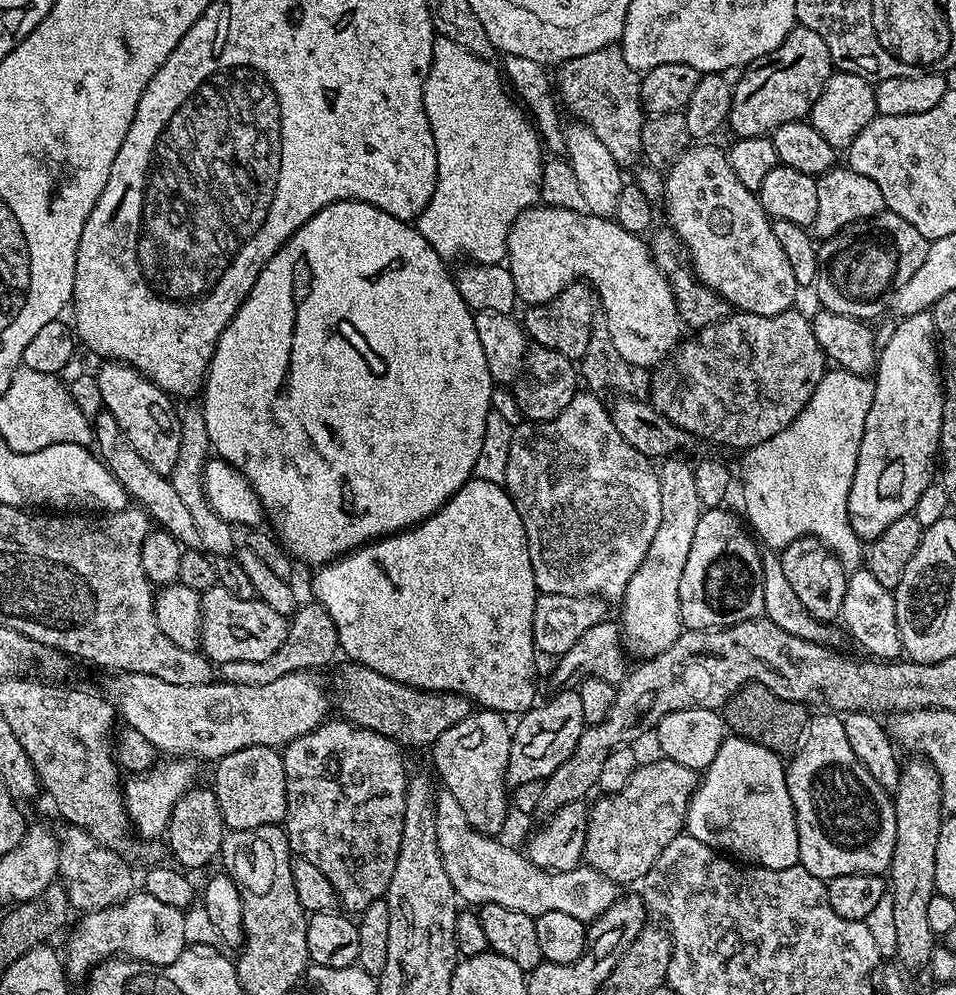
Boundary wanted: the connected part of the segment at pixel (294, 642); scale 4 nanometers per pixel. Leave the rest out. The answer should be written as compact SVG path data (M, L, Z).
M319 602L311 603L301 603L292 613L286 638L282 646L278 646L274 654L270 654L270 658L262 658L262 662L226 662L219 665L219 679L226 684L266 686L266 682L274 682L274 678L282 678L282 674L320 670L323 664L330 663L338 656L336 627L330 614Z

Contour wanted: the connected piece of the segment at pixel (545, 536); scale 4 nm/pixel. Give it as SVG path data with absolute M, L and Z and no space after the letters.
M580 390L554 419L520 422L508 440L502 483L526 530L537 589L543 594L594 596L616 602L654 542L658 522L662 522L662 494L653 461L618 434L609 409L600 400L599 395Z

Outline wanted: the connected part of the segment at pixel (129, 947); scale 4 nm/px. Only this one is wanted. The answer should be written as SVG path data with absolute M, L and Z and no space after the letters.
M143 890L133 891L131 896L109 908L85 912L79 919L76 929L68 936L68 953L65 951L62 956L69 973L87 974L103 960L113 959L117 954L124 958L144 960L147 964L169 964L184 953L188 944L184 912L174 906L166 906L166 902L158 902L158 898L150 898L150 894Z

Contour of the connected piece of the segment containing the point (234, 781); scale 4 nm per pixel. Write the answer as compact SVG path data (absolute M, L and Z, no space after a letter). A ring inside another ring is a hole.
M246 746L226 754L215 765L214 791L222 810L225 829L233 832L258 826L283 825L286 814L286 774L283 755L275 748Z

